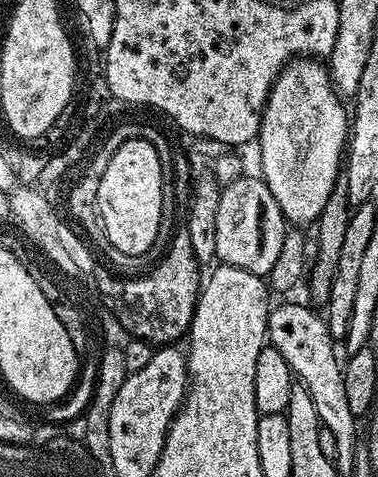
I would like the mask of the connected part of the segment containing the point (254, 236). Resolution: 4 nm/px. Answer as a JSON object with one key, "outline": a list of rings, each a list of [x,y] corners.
{"outline":[[[246,174],[232,185],[224,187],[217,202],[217,250],[216,257],[229,266],[249,270],[253,274],[267,278],[273,270],[273,262],[281,254],[289,225],[283,218],[277,198],[269,186],[258,175]]]}

